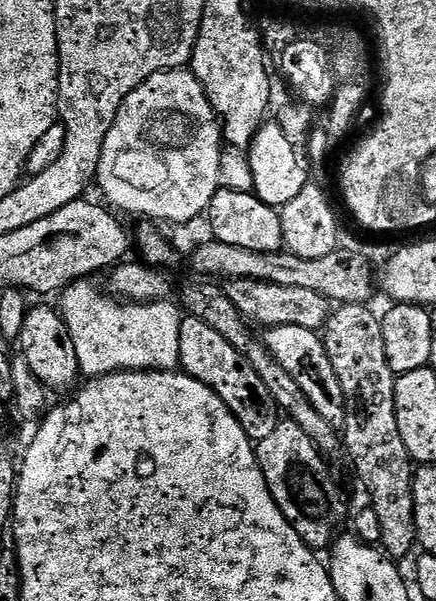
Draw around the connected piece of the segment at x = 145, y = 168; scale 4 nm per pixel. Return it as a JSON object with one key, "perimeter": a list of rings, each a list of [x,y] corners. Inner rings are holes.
{"perimeter":[[[186,68],[162,71],[159,74],[154,74],[153,77],[147,78],[137,89],[133,89],[133,93],[129,93],[129,97],[125,97],[125,101],[121,105],[121,109],[117,113],[117,117],[113,121],[109,133],[105,137],[105,145],[101,149],[97,187],[100,187],[107,194],[108,201],[106,200],[106,202],[112,208],[120,207],[120,209],[115,208],[120,212],[128,211],[131,215],[143,215],[139,217],[147,221],[160,221],[159,219],[164,219],[167,223],[187,223],[190,219],[197,218],[202,211],[204,214],[210,208],[215,194],[221,190],[219,174],[221,173],[221,153],[224,149],[225,142],[220,132],[220,121],[195,75]]]}

